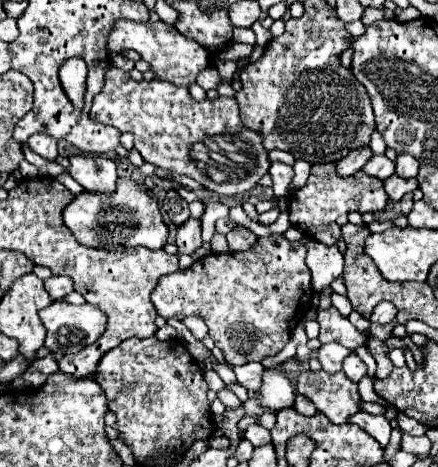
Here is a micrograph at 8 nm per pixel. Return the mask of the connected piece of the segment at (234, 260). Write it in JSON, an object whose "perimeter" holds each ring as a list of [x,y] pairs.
{"perimeter":[[[272,233],[272,235],[266,235],[266,237],[258,237],[256,243],[252,245],[252,249],[248,249],[246,253],[206,255],[206,257],[198,259],[198,261],[196,261],[192,267],[188,267],[188,269],[182,269],[182,271],[174,273],[174,275],[162,275],[160,281],[156,283],[156,287],[154,287],[154,291],[152,291],[152,295],[150,295],[150,299],[152,299],[152,303],[154,303],[156,311],[158,311],[158,315],[164,317],[164,319],[178,319],[178,321],[182,321],[182,319],[186,319],[186,317],[190,317],[190,315],[204,319],[204,323],[208,325],[210,337],[214,339],[216,347],[222,349],[222,353],[224,353],[224,357],[226,357],[226,363],[228,363],[228,365],[234,367],[234,365],[246,365],[246,363],[250,363],[250,361],[262,361],[264,357],[272,357],[272,355],[276,355],[278,351],[282,351],[282,347],[288,343],[288,339],[290,339],[290,335],[292,335],[292,329],[302,321],[302,317],[304,317],[304,315],[308,313],[308,309],[310,309],[310,299],[312,299],[312,295],[314,295],[314,289],[312,289],[312,285],[310,285],[310,269],[308,269],[308,265],[306,265],[306,261],[304,261],[304,255],[306,255],[306,247],[304,247],[302,243],[298,243],[298,241],[288,241],[282,233]]]}

